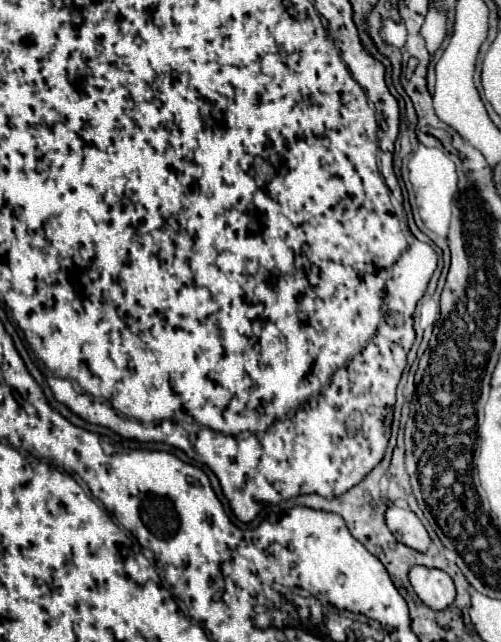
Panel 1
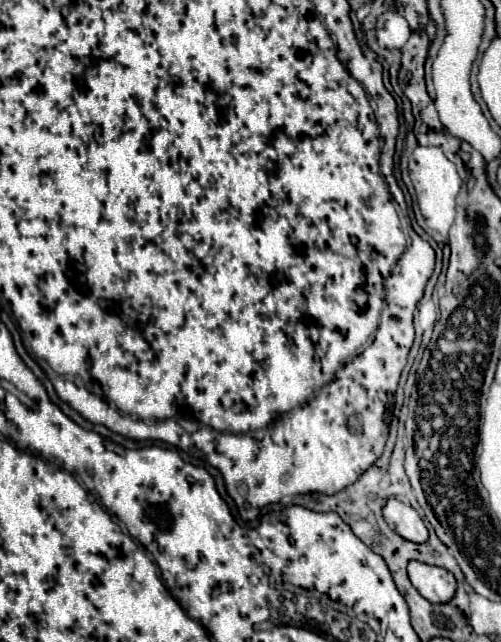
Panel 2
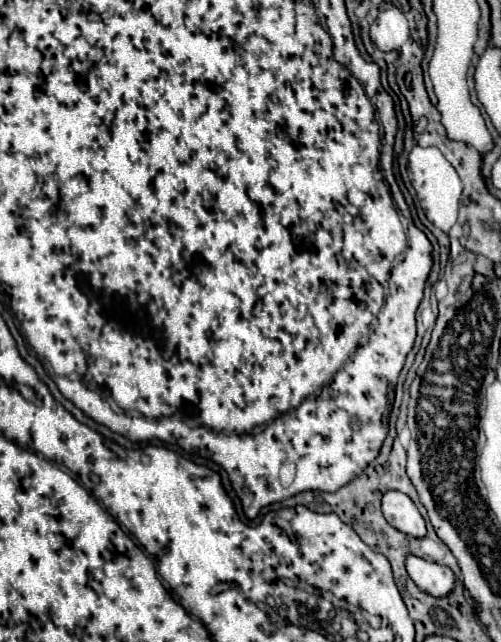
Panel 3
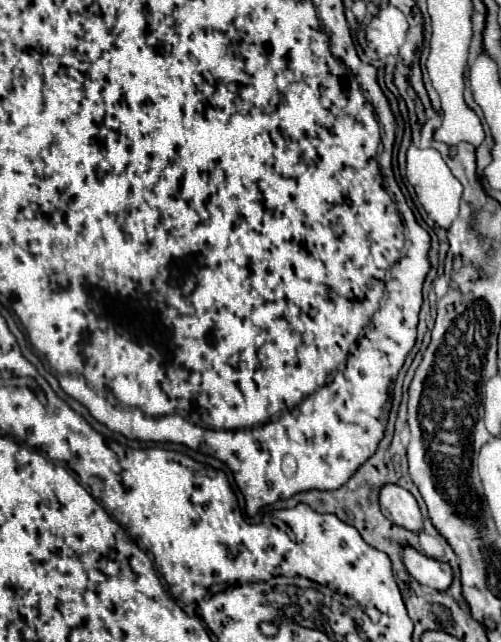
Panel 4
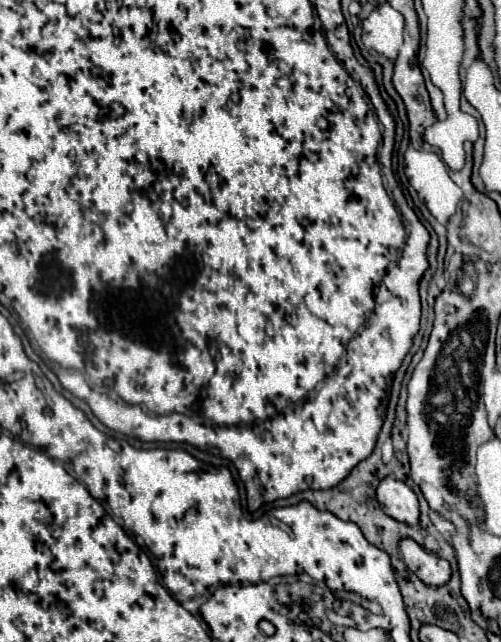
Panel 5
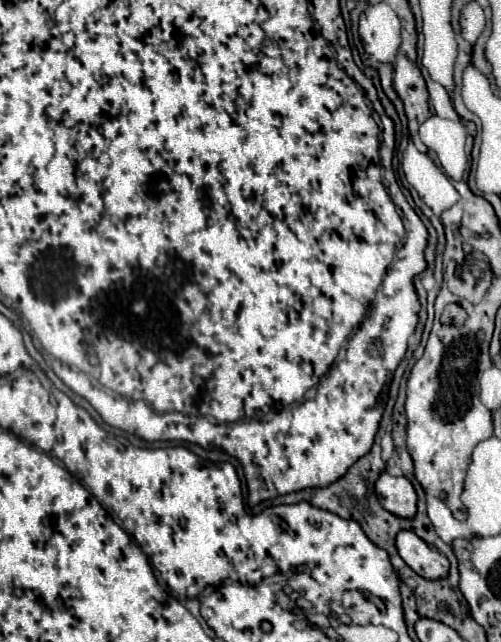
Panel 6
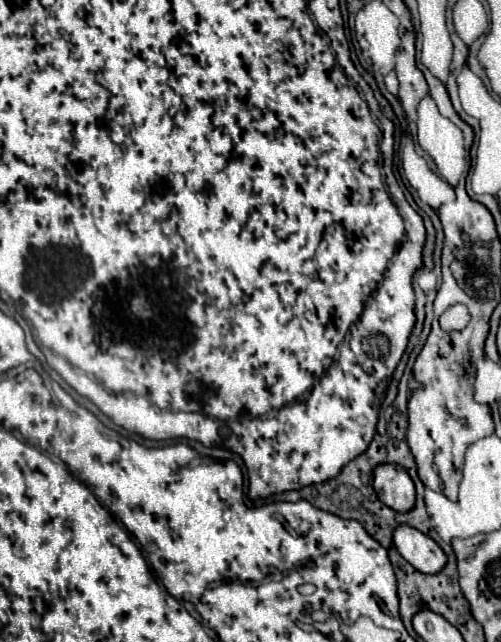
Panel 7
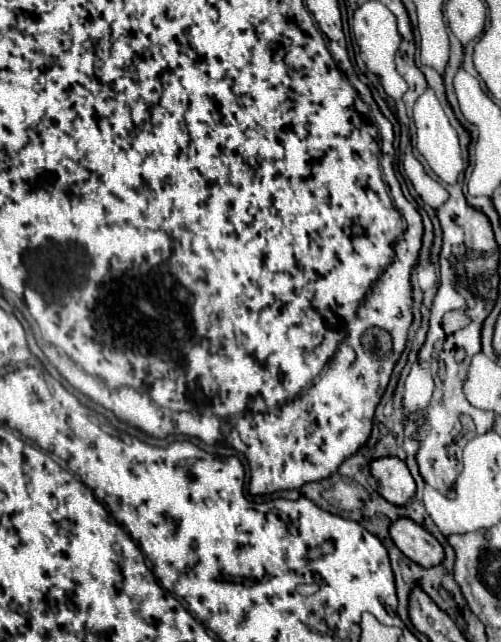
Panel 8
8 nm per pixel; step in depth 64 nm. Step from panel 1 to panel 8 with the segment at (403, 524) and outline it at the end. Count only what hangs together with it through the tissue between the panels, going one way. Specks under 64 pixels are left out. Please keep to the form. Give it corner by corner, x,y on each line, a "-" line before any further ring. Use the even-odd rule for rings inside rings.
378,458
372,462
370,472
378,482
378,494
394,506
404,506
416,492
410,470
398,458

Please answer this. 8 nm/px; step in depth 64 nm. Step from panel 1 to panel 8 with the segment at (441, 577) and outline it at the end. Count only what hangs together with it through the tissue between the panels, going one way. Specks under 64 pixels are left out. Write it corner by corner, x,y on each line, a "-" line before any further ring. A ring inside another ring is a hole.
408,518
396,520
390,528
390,536
394,544
400,548
400,552
412,562
420,564
422,568
438,566
444,560
444,550
440,542

